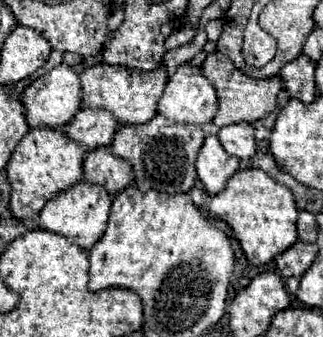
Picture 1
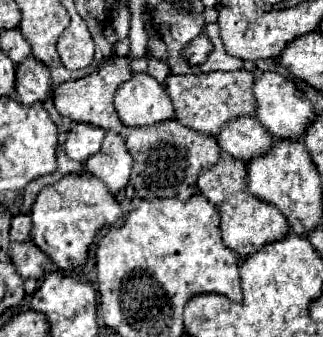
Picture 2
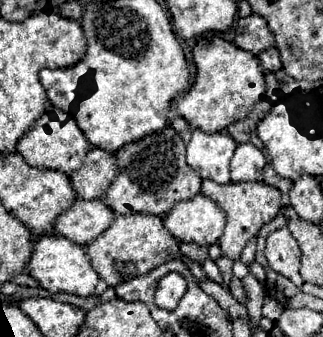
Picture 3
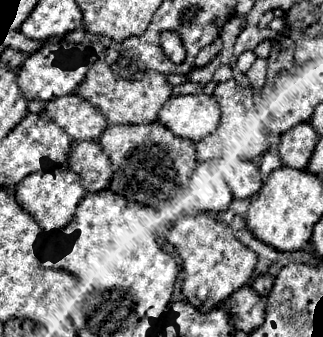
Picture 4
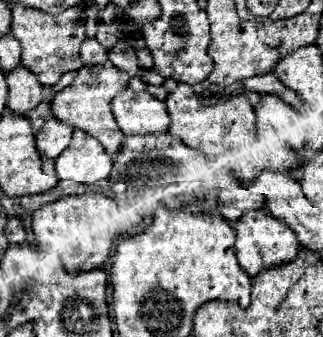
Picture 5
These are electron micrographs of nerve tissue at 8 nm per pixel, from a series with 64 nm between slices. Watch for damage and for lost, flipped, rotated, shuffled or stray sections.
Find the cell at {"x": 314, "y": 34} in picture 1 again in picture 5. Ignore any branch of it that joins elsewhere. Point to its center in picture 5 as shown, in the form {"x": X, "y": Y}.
{"x": 6, "y": 50}

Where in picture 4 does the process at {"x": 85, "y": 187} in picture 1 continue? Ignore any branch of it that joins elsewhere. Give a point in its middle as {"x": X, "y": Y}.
{"x": 50, "y": 199}

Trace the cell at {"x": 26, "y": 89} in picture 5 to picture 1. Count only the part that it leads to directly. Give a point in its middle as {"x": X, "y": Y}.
{"x": 298, "y": 75}

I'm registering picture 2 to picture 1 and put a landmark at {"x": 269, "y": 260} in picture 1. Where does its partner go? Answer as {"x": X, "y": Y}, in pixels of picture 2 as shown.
{"x": 55, "y": 257}

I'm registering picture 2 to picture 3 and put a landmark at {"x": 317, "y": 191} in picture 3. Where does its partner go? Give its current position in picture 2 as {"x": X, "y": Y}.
{"x": 24, "y": 93}

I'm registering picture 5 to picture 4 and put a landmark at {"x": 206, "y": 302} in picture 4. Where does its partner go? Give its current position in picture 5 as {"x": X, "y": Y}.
{"x": 71, "y": 259}

